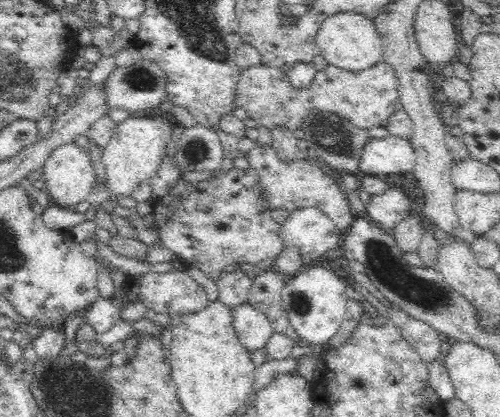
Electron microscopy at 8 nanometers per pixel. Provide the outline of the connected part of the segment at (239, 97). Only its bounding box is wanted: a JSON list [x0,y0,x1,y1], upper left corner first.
[235,62,397,133]

